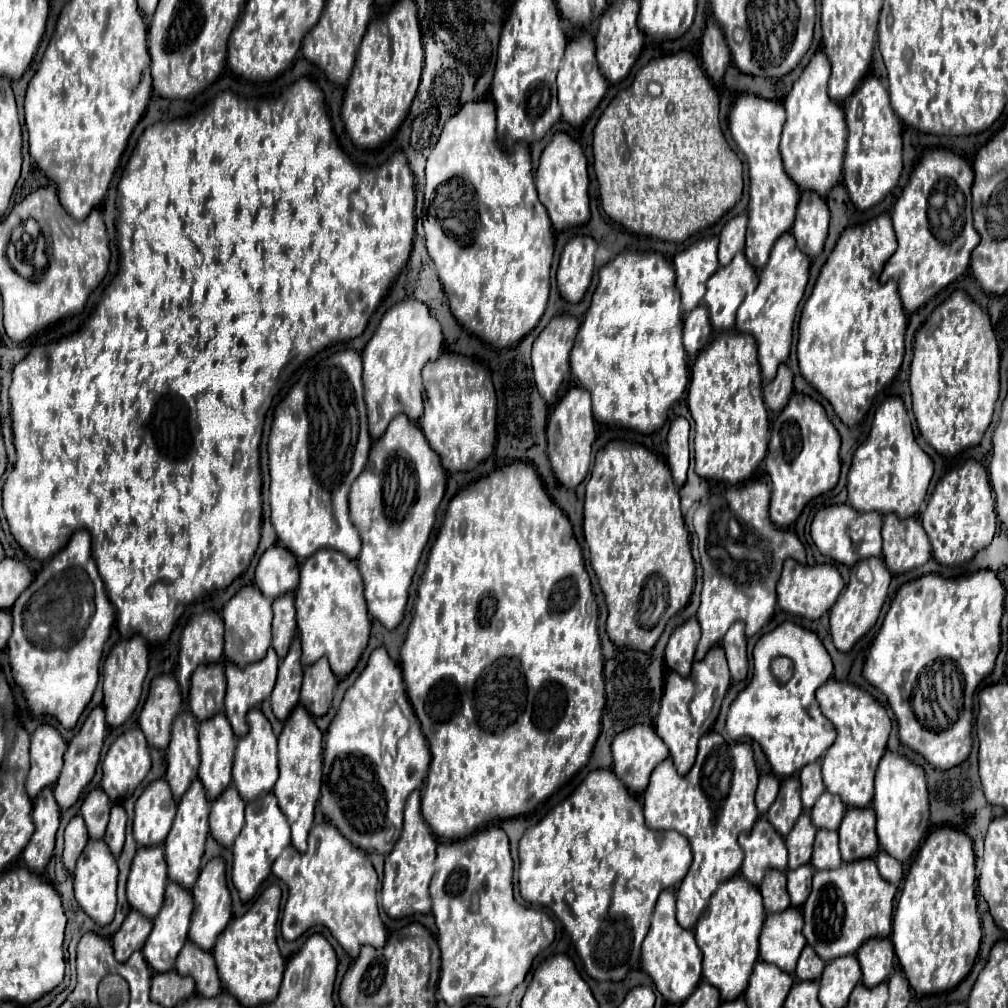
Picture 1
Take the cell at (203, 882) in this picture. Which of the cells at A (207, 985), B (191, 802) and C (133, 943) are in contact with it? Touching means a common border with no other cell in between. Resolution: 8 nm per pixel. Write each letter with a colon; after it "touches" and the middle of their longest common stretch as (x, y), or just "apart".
A: touches (198, 946)
B: touches (196, 879)
C: apart

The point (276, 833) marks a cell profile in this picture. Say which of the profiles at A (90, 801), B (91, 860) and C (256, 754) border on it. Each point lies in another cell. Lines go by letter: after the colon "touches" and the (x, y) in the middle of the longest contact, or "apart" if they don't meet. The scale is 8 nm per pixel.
A: apart
B: apart
C: touches (259, 797)

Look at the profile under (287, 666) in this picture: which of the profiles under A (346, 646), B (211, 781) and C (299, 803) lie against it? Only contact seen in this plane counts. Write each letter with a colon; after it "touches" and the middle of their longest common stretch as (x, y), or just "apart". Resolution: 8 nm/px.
A: touches (301, 650)
B: apart
C: touches (290, 713)

